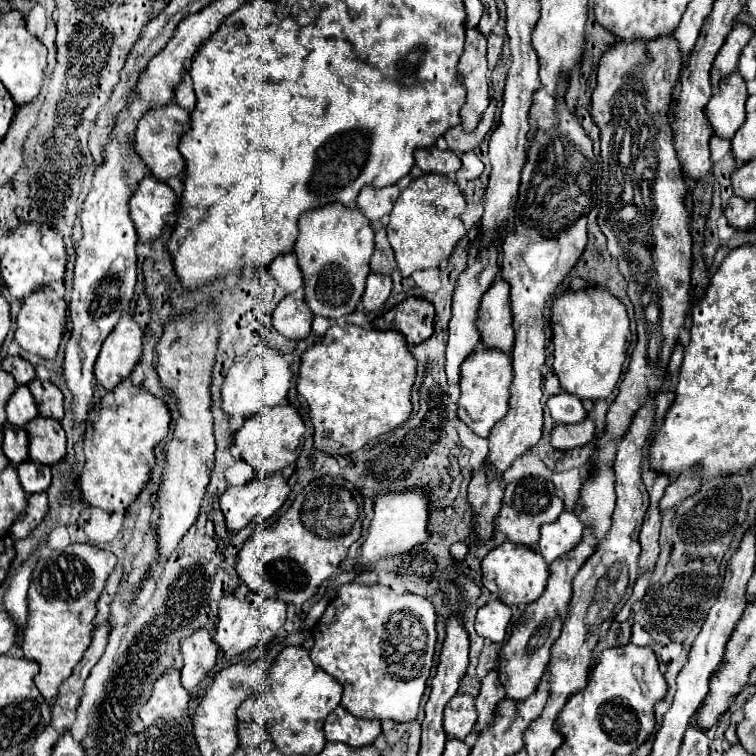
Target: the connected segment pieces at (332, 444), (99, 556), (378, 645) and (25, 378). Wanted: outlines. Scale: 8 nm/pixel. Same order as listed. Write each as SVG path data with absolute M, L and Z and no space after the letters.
M411 296L373 320L373 326L379 330L333 324L323 342L301 356L297 392L309 406L317 450L331 456L347 456L375 436L401 426L411 416L411 386L417 374L417 360L409 352L407 342L421 344L431 338L433 318L433 304Z
M69 544L65 550L47 550L31 574L29 586L29 620L23 630L23 654L27 660L39 662L35 684L43 698L51 702L59 686L69 678L73 666L83 658L91 644L93 618L97 600L111 574L117 558L91 544Z
M345 584L339 588L339 596L327 606L325 614L321 616L321 620L313 626L313 648L311 648L311 660L323 668L327 674L335 676L341 684L343 684L343 698L341 698L341 706L345 710L349 710L353 716L357 718L377 718L377 720L395 720L395 722L411 722L417 718L419 714L419 704L421 704L421 698L423 698L423 692L425 692L425 686L427 686L427 678L431 674L431 666L433 666L433 652L435 652L435 642L437 642L437 630L435 630L435 622L437 622L437 614L435 614L435 608L433 604L423 598L423 596L417 596L417 594L395 594L391 588L387 586L359 586L359 584Z
M7 356L7 358L3 360L3 370L9 372L19 386L27 386L27 384L35 378L33 366L31 366L27 360L23 360L23 358Z

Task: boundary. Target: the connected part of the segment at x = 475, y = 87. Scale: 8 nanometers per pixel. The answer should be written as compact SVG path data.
M467 30L465 52L459 60L459 76L467 88L467 102L461 108L461 124L465 132L473 132L491 104L489 80L487 80L487 38L477 30Z

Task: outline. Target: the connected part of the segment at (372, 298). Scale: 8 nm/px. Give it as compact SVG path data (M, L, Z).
M371 272L369 278L367 278L365 294L363 294L363 298L361 298L365 312L371 314L371 312L381 310L383 304L385 304L385 300L387 300L389 294L391 294L391 288L393 288L391 276L377 276L377 274Z

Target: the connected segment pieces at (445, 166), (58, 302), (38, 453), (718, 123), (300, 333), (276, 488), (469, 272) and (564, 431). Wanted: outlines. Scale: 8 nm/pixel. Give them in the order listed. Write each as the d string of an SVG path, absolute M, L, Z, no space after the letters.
M429 146L415 152L415 164L427 174L413 180L401 192L387 224L387 238L393 246L401 276L411 276L415 270L437 268L447 256L451 256L455 244L465 236L465 224L461 220L461 214L467 206L465 196L459 190L457 182L451 176L445 176L455 174L461 168L461 158L451 150L439 150L437 146Z
M41 288L41 292L33 292L33 296L27 296L23 300L15 330L15 340L23 350L45 360L53 360L57 356L65 332L67 332L67 304L51 288Z
M39 416L25 430L29 434L29 460L45 466L65 460L65 430L57 420L45 420Z
M733 72L729 78L723 78L719 84L719 92L711 96L709 104L705 106L705 114L713 126L715 136L731 140L741 128L745 120L745 100L747 88L741 76Z
M303 288L285 296L273 312L273 326L283 336L293 340L307 338L311 334L311 322L313 322L313 312L303 300Z
M281 472L253 478L243 486L229 488L219 500L227 520L227 528L231 532L237 532L253 518L271 518L283 506L289 492L291 488Z
M493 248L493 252L489 252L489 256L485 256L485 260L475 258L475 262L471 262L457 280L455 294L453 294L453 314L449 320L449 344L447 344L447 360L445 360L445 372L447 372L449 384L459 384L459 368L461 368L463 360L477 348L477 344L481 340L481 332L477 328L477 312L479 312L483 294L487 292L487 288L491 286L495 274L497 274L495 258L497 258L497 248Z
M585 418L581 424L557 424L551 434L551 446L557 450L573 450L589 444L595 438L595 422Z

